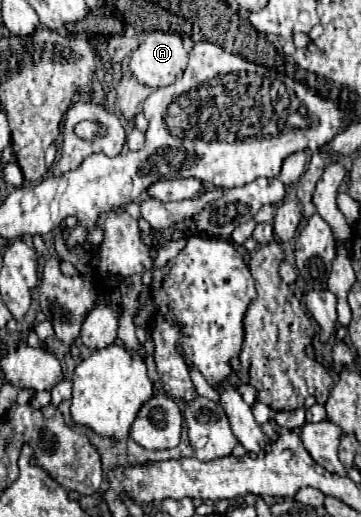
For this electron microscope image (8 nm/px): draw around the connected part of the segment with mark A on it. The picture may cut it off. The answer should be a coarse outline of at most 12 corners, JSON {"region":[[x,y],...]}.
{"region":[[151,33],[131,55],[139,83],[171,85],[189,53],[175,33]]}

